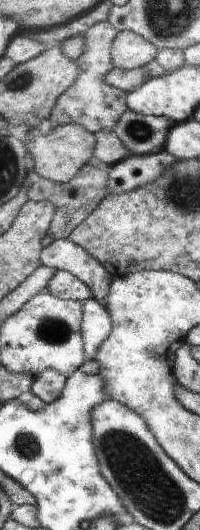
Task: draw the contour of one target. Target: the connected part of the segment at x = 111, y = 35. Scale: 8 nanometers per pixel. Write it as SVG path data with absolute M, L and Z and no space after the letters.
M102 20L88 29L85 38L85 52L75 61L80 67L80 76L65 93L62 93L50 116L53 126L57 124L82 124L96 134L98 131L112 130L125 114L128 106L128 94L120 88L108 86L104 76L115 67L113 62L113 46L117 40L117 28L108 20Z

